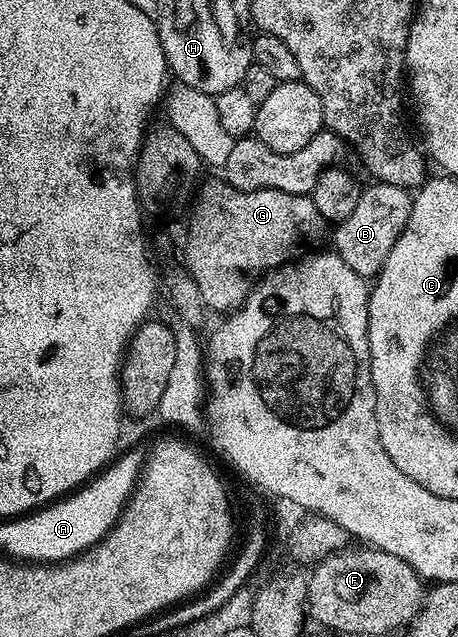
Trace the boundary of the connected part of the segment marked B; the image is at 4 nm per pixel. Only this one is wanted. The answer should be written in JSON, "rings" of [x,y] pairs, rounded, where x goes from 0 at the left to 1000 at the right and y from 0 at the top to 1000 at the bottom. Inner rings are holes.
{"rings":[[[814,284],[810,290],[788,297],[773,334],[731,356],[731,397],[742,399],[747,408],[755,408],[755,414],[764,414],[764,421],[773,421],[773,427],[797,440],[819,438],[843,414],[852,392],[886,358],[886,345],[895,345],[902,314],[902,306],[873,292],[825,284]]]}

